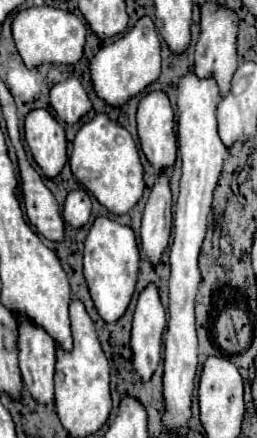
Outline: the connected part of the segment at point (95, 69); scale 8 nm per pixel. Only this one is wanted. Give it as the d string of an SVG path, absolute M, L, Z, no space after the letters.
M149 17L139 19L129 33L101 47L89 67L93 91L97 93L99 99L103 99L111 107L123 107L131 97L139 95L153 81L157 81L159 73L161 73L161 43Z

